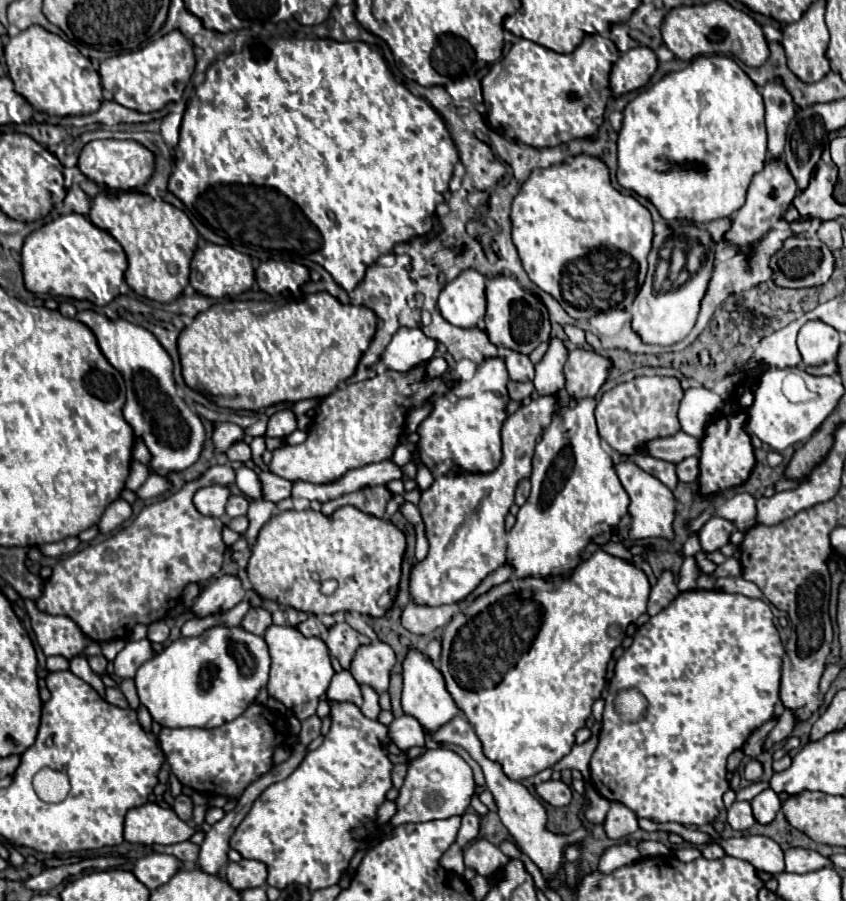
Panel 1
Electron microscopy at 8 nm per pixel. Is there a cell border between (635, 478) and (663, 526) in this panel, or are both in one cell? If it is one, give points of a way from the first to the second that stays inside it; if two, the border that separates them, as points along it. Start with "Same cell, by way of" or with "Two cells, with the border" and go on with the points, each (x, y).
Same cell, by way of (645, 484)

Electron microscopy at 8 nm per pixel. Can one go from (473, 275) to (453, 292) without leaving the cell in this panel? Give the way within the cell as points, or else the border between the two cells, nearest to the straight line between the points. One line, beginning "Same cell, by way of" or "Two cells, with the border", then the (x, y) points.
Same cell, by way of (453, 288)

